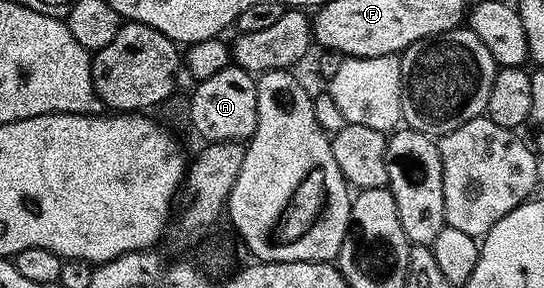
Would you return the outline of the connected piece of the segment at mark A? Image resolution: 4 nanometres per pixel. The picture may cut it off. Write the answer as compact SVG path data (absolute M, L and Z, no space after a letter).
M229 63L218 75L199 82L192 93L192 102L188 105L188 117L196 128L196 133L209 141L247 142L256 129L256 77Z

